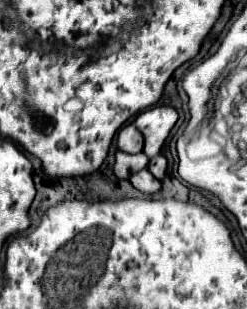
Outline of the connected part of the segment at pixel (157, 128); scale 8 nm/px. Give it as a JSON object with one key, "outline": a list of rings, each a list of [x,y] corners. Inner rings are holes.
{"outline":[[[169,105],[151,107],[151,109],[137,115],[135,125],[145,137],[143,151],[147,157],[155,157],[159,153],[159,149],[163,147],[169,131],[173,129],[175,123],[177,123],[177,111]]]}

